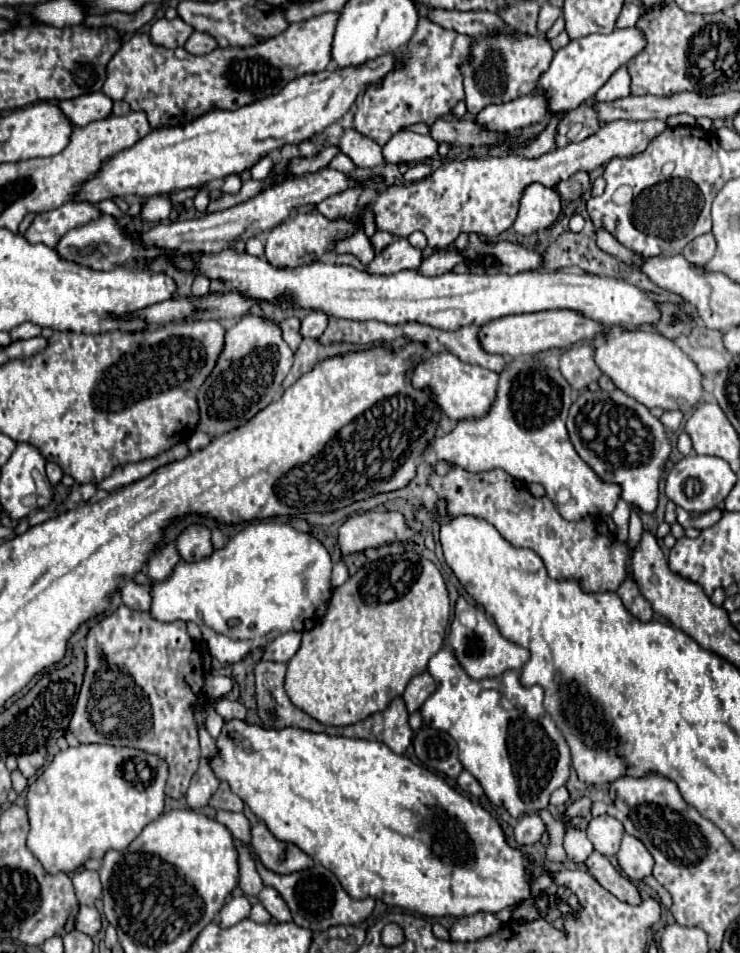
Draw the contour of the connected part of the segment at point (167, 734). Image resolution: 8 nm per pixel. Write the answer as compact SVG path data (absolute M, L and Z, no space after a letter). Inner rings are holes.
M121 604L113 614L89 628L85 636L85 654L85 680L71 716L69 732L73 732L81 744L129 746L165 758L169 764L165 794L175 800L185 796L187 786L199 768L199 728L205 726L207 716L203 664L195 642L187 634L185 622L157 622L149 612L133 612ZM101 664L121 668L121 672L125 672L125 676L129 676L129 680L145 692L145 700L149 700L149 728L145 728L141 736L113 740L113 736L105 736L101 728L93 728L93 724L89 724L89 716L85 716L85 696L89 696L89 684L93 684L93 676L97 676L97 668L101 668Z

